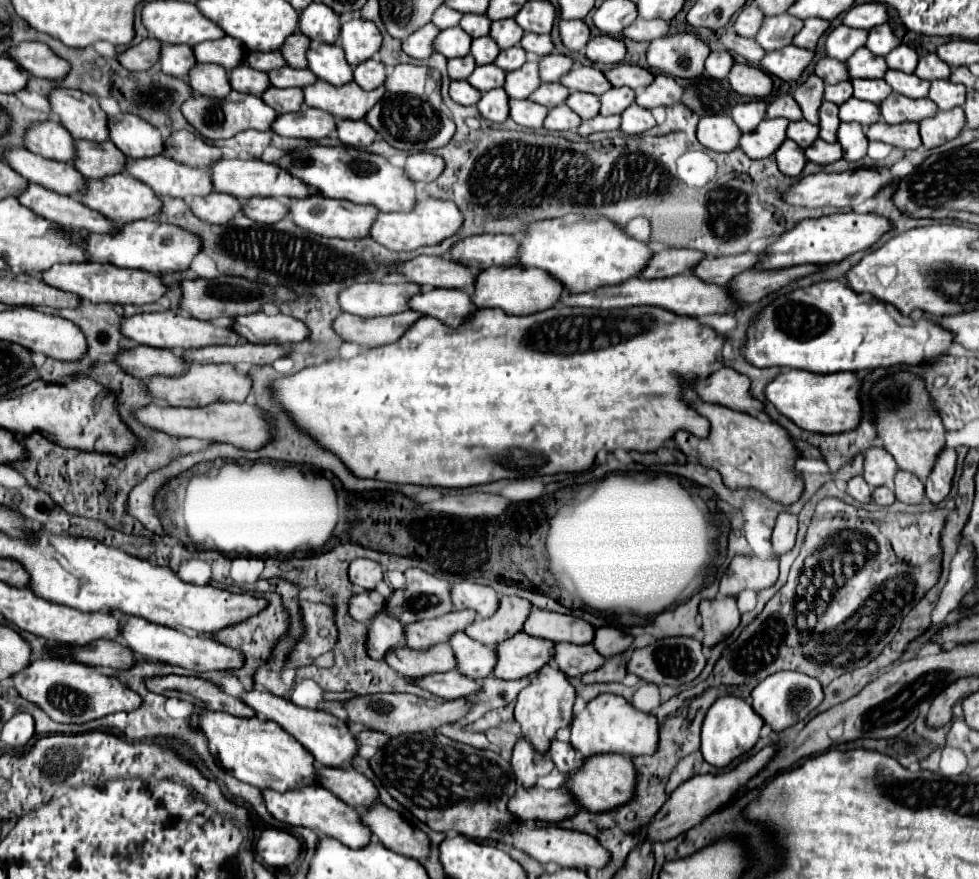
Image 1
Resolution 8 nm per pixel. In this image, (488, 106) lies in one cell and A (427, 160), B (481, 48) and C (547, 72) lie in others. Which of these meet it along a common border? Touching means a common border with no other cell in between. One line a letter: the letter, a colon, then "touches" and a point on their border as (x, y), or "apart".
A: apart
B: apart
C: apart

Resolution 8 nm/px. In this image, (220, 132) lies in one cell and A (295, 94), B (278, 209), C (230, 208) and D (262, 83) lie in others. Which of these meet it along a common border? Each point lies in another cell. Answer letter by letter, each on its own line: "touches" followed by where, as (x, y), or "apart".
A: touches (269, 105)
B: apart
C: apart
D: touches (246, 93)

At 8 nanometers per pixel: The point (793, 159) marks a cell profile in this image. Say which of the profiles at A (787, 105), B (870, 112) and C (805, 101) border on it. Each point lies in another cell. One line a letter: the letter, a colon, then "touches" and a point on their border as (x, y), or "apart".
A: apart
B: apart
C: apart

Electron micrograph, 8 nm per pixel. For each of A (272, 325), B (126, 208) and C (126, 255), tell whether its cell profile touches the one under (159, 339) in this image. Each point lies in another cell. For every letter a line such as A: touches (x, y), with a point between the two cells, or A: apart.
A: touches (237, 332)
B: apart
C: apart

